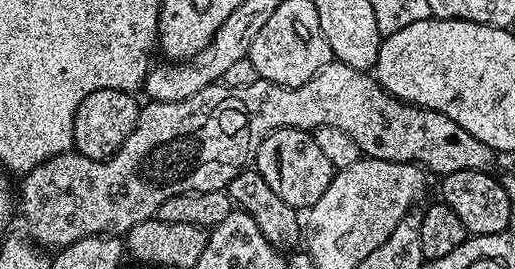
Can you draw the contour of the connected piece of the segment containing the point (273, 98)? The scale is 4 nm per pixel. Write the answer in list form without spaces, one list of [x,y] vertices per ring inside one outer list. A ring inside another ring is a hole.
[[[332,60],[308,84],[281,86],[271,82],[256,81],[244,84],[244,88],[228,88],[213,84],[179,102],[147,101],[139,109],[136,128],[122,147],[110,158],[92,160],[77,152],[58,154],[40,163],[27,174],[21,175],[22,187],[18,198],[22,201],[22,214],[26,217],[29,237],[43,251],[57,252],[76,240],[91,238],[97,234],[124,236],[136,224],[157,215],[160,204],[172,196],[188,192],[212,192],[226,190],[230,181],[241,170],[247,169],[258,154],[260,144],[274,130],[296,128],[314,131],[321,126],[341,128],[356,140],[363,155],[376,160],[413,162],[427,171],[435,170],[438,176],[465,170],[493,171],[496,151],[488,148],[472,132],[464,132],[456,120],[448,120],[439,110],[429,110],[402,102],[378,83],[373,73],[357,70],[348,64]]]

